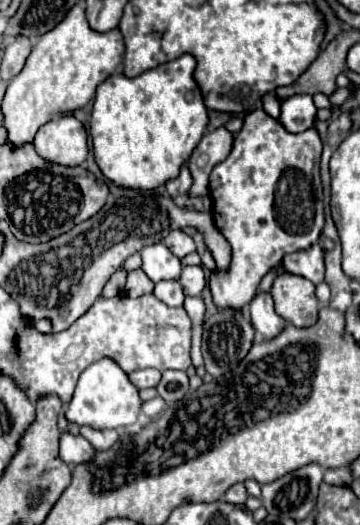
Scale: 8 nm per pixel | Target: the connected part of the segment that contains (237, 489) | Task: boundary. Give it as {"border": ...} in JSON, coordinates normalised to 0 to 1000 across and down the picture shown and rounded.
{"border":[[[672,918],[639,926],[639,933],[633,933],[628,945],[622,945],[628,956],[639,956],[639,960],[661,960],[661,964],[678,964],[683,949],[689,949],[689,941],[683,941],[683,930],[678,930]]]}

